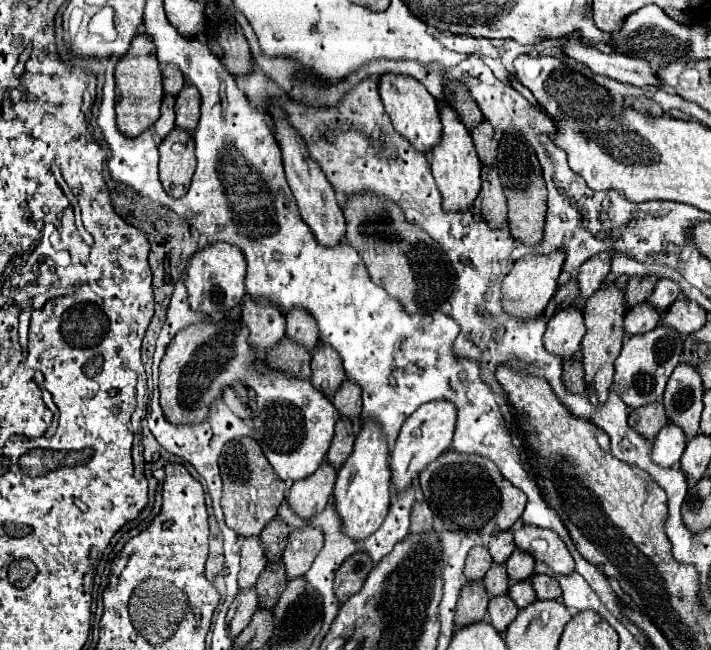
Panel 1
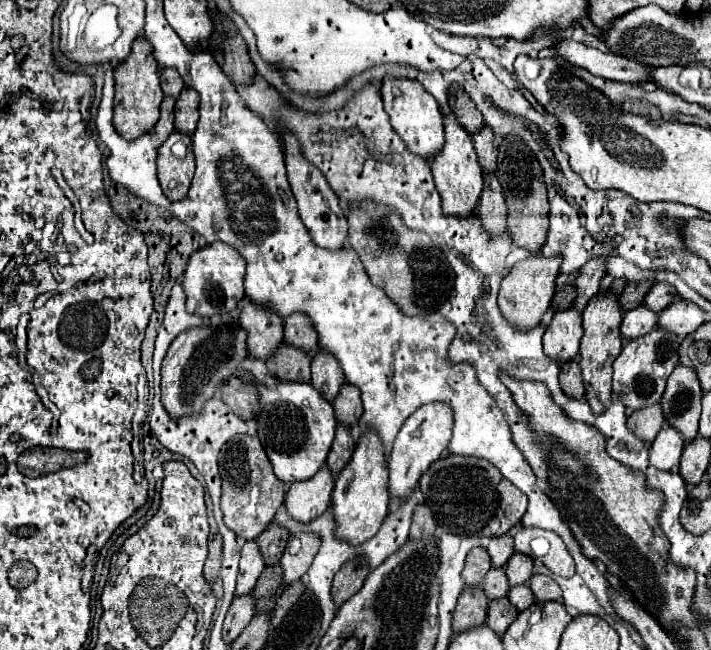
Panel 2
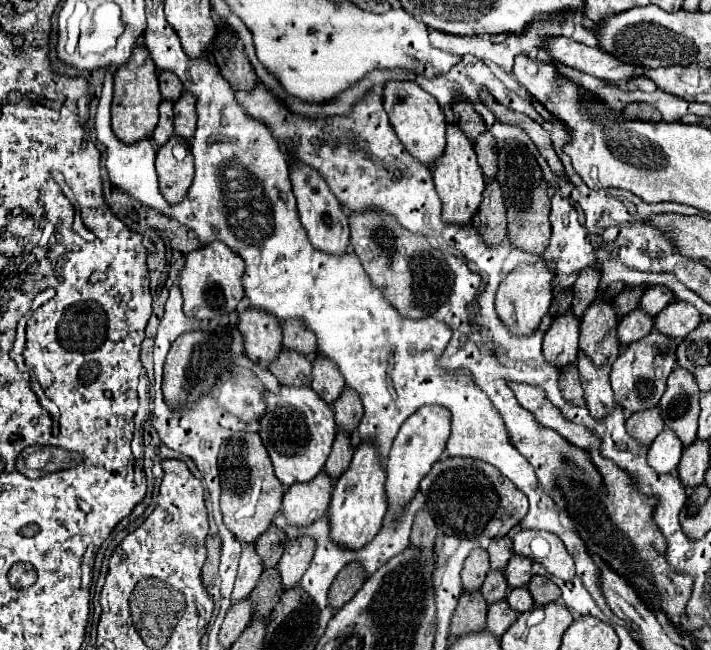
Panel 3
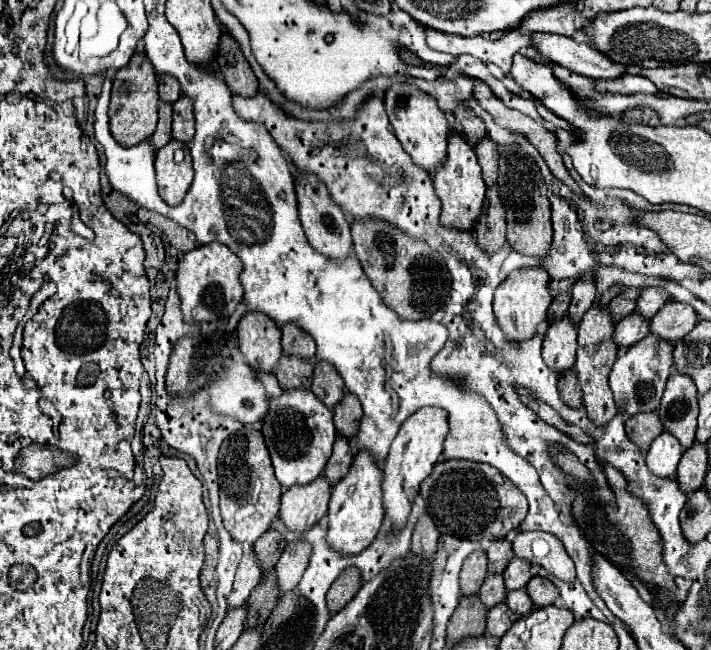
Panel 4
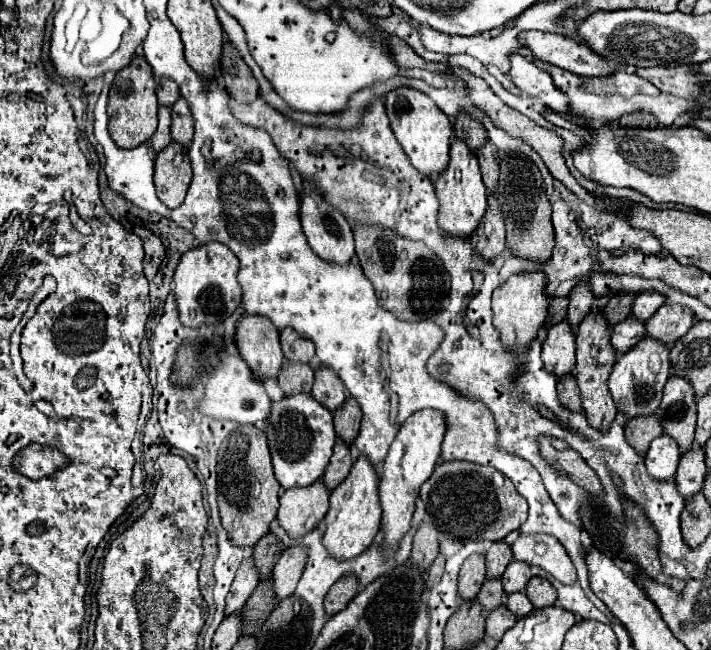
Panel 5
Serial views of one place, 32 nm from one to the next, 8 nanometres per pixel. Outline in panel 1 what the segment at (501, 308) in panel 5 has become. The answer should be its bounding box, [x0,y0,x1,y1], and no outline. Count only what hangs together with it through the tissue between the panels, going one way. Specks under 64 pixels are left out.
[502,252,564,320]

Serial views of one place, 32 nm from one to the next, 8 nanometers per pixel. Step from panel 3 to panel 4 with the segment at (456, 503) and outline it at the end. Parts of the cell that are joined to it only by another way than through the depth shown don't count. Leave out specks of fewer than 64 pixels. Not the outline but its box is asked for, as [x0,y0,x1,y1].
[420,460,528,540]

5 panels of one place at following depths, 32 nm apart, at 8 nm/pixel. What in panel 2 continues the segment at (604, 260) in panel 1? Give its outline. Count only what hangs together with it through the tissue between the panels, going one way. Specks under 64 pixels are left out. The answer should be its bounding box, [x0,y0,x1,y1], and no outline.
[574,258,606,312]

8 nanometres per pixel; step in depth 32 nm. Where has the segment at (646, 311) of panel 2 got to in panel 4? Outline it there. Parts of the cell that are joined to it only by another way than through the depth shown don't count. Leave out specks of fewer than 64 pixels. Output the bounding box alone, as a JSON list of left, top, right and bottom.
[614,312,648,348]

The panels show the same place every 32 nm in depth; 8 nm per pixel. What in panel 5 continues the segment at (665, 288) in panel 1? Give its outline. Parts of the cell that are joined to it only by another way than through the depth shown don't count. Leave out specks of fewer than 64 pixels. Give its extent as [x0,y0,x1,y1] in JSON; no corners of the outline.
[632,292,664,322]

